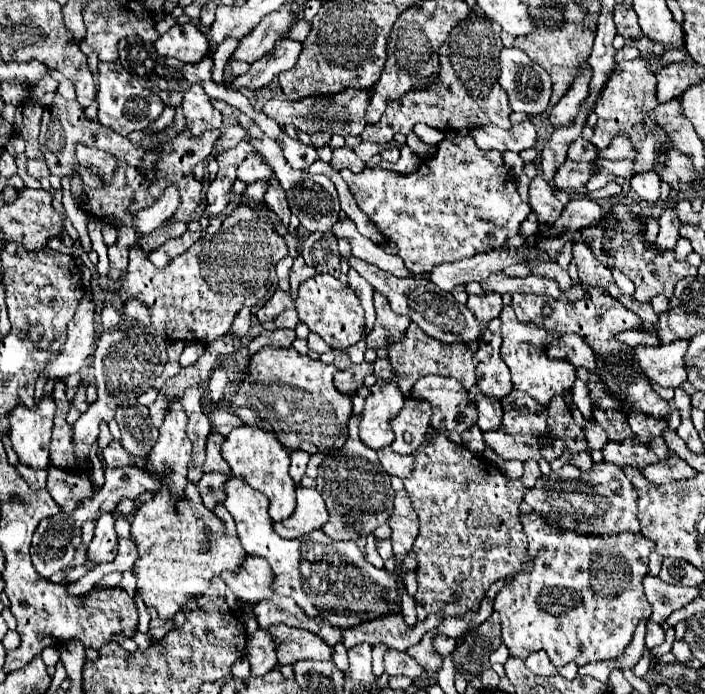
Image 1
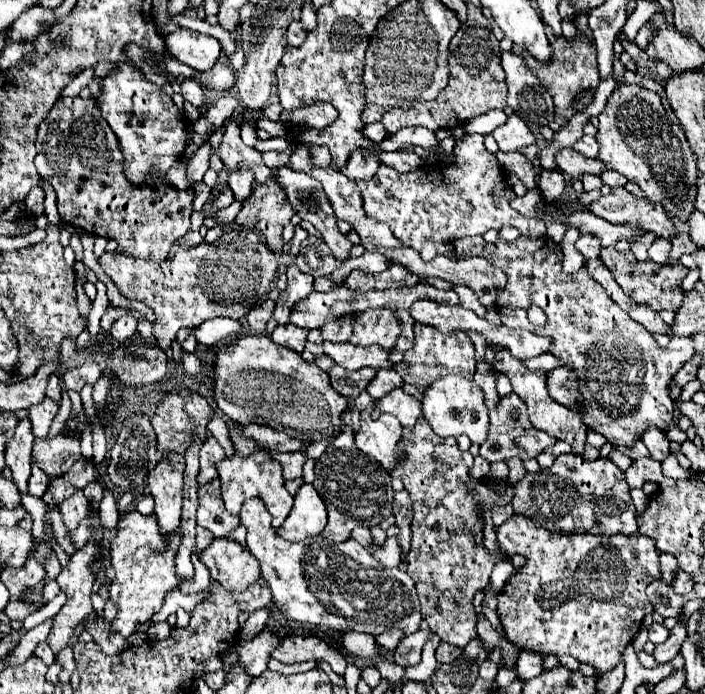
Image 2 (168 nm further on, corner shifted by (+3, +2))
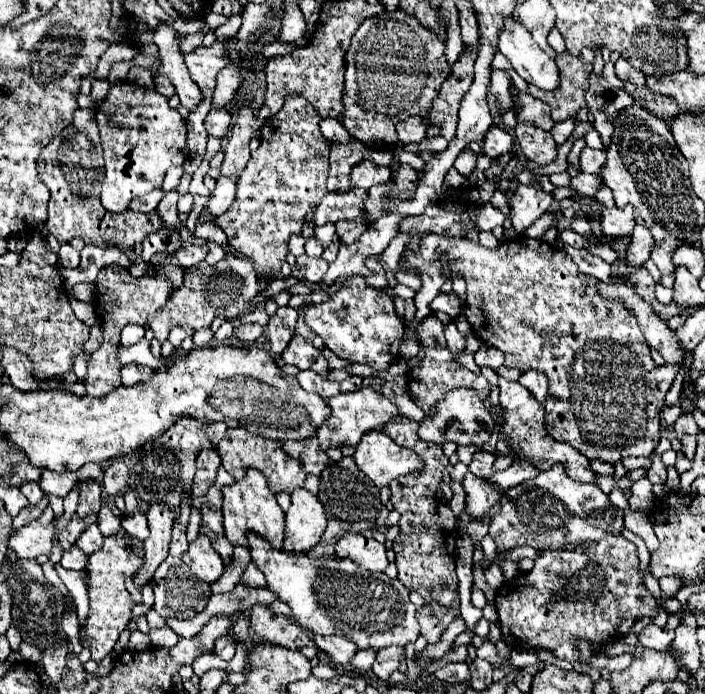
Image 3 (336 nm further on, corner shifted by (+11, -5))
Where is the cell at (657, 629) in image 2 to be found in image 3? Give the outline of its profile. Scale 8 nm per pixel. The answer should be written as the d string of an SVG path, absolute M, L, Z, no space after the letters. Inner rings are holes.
M646 626L640 634L638 634L638 640L644 648L652 648L652 650L668 650L668 646L672 644L674 640L674 630L668 630L666 626L664 628L658 628L658 626Z

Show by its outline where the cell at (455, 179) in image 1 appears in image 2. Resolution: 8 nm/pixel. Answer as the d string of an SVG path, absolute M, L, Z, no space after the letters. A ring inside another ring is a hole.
M478 133L472 135L464 135L456 141L454 147L454 163L446 165L446 167L430 167L426 169L420 167L418 171L412 173L398 173L394 169L390 169L388 165L380 165L376 175L370 181L358 181L356 183L364 195L364 211L368 217L376 219L376 221L384 221L392 233L406 245L416 249L424 261L434 259L438 253L452 257L452 247L446 243L450 237L468 237L468 235L484 235L488 229L500 229L502 225L514 225L518 227L522 233L528 231L530 237L540 237L546 233L544 223L530 219L530 217L520 217L512 207L510 201L516 197L514 191L510 189L510 185L504 179L502 167L496 161L496 157L486 151L484 147L484 137Z

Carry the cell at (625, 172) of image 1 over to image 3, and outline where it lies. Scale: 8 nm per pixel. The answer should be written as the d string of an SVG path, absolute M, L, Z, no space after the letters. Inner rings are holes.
M518 124L514 132L524 156L530 162L536 162L538 166L548 166L556 160L558 146L550 132L544 132L532 124Z

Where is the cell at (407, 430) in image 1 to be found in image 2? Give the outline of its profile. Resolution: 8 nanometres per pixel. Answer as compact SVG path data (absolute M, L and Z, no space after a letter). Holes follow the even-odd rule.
M394 389L374 403L374 413L392 413L400 419L404 429L412 429L422 415L422 405L416 397L404 393L402 389Z

